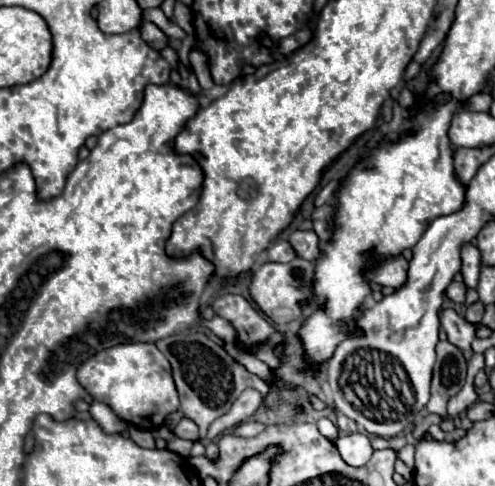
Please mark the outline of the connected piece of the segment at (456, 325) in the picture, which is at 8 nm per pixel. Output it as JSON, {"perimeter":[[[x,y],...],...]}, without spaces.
{"perimeter":[[[444,309],[440,313],[440,323],[444,327],[444,331],[448,333],[448,341],[452,345],[456,345],[462,353],[464,353],[464,359],[470,361],[474,351],[472,351],[472,341],[474,341],[474,333],[476,333],[476,325],[470,325],[466,323],[456,311],[452,309]]]}

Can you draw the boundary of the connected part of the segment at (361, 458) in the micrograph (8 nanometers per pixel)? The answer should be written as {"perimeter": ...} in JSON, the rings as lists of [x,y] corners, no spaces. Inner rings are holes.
{"perimeter":[[[352,433],[352,435],[342,435],[336,439],[334,443],[338,447],[340,457],[352,465],[352,467],[360,467],[364,463],[368,463],[370,455],[372,455],[372,447],[366,435],[362,433]]]}

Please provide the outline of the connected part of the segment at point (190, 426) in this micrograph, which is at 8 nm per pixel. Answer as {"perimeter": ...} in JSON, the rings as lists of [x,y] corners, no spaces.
{"perimeter":[[[182,417],[182,421],[174,427],[174,435],[180,439],[188,439],[188,441],[198,441],[198,425],[194,421],[190,421],[188,417]]]}

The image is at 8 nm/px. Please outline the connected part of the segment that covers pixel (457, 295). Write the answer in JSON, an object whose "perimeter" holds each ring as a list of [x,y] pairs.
{"perimeter":[[[452,281],[450,285],[448,285],[448,289],[446,289],[446,295],[454,301],[454,303],[464,303],[464,299],[466,299],[466,285],[464,283],[458,283],[458,281]]]}

